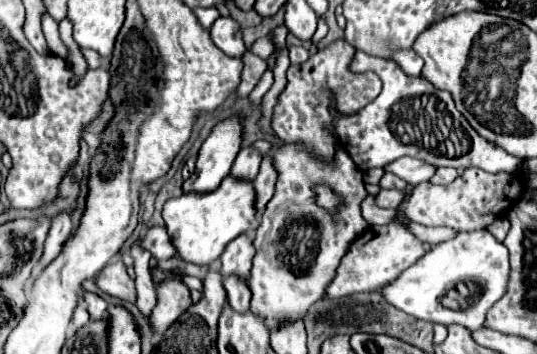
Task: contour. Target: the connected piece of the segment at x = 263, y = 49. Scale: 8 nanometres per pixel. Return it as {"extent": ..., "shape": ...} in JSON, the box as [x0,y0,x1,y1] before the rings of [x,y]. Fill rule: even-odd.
{"extent":[249,36,274,60],"shape":[[[269,36],[260,38],[254,42],[249,51],[266,60],[274,51],[273,41]]]}

